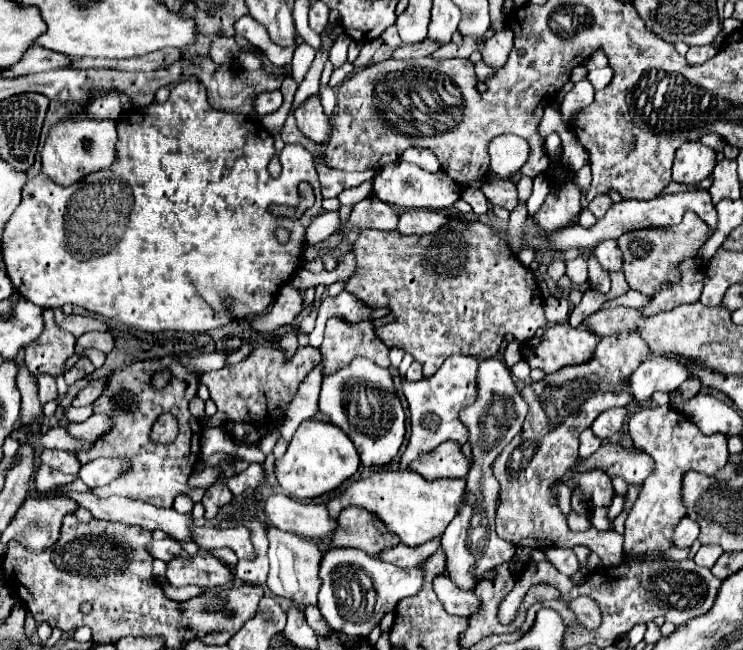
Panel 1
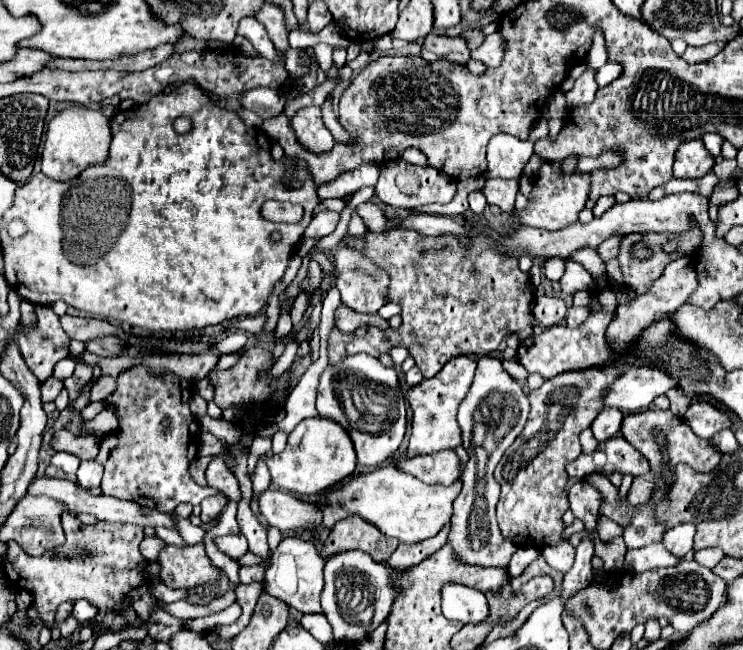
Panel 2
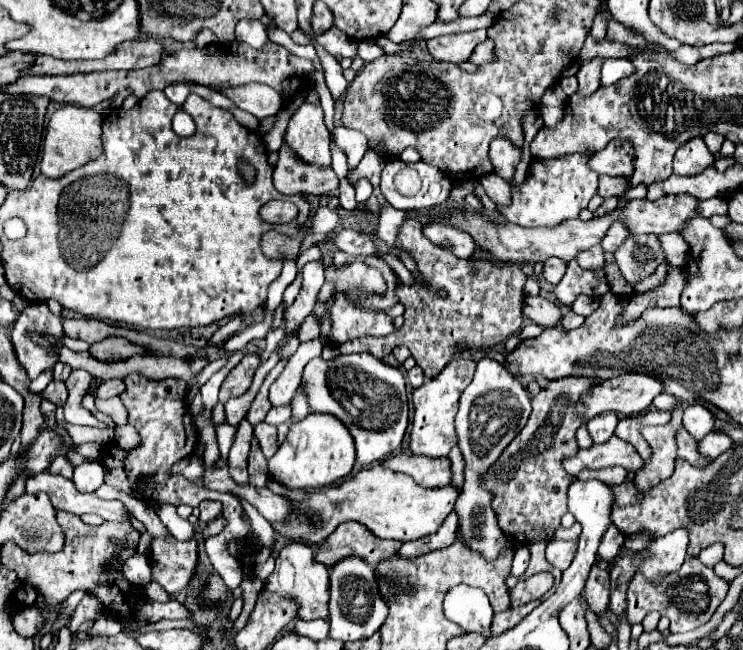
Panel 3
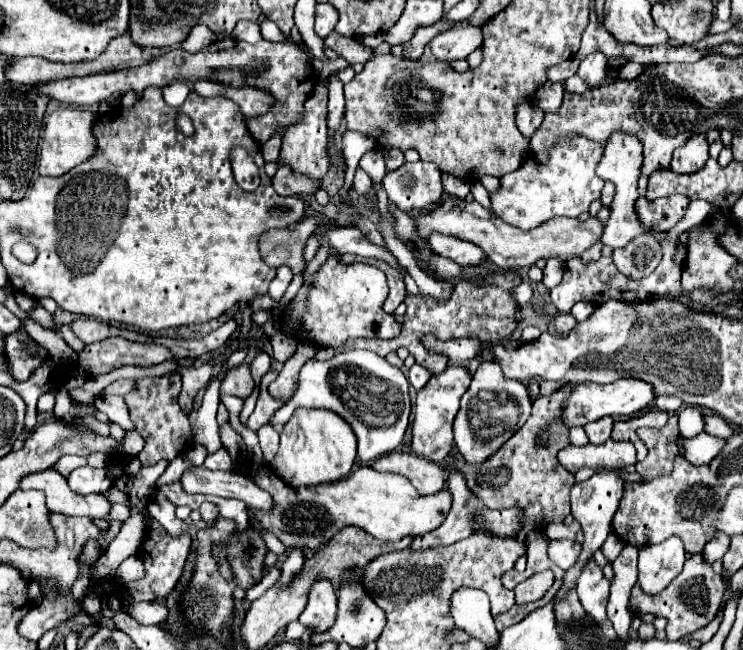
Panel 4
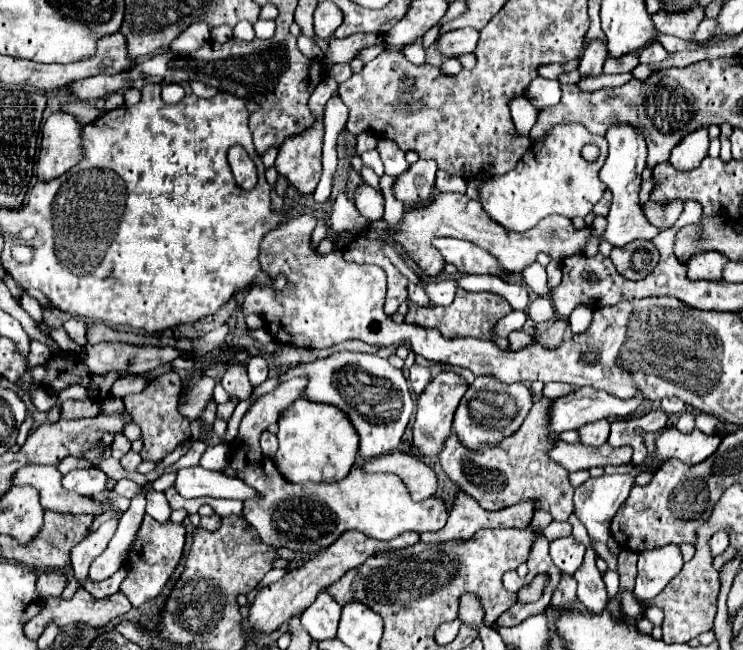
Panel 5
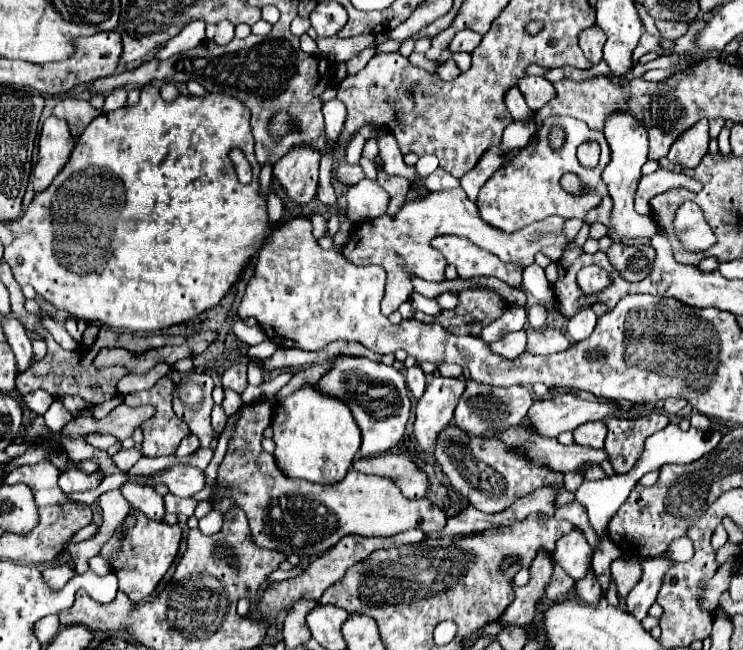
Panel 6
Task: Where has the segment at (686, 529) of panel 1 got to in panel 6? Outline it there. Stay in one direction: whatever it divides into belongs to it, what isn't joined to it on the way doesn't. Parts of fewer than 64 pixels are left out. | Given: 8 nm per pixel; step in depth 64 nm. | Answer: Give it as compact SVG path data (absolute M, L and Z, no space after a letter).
M650 556L650 558L640 558L640 566L642 566L642 578L640 582L632 588L632 592L626 598L628 604L628 612L636 618L642 620L648 612L648 608L656 602L656 596L662 588L662 582L668 574L668 570L674 566L676 562L668 556Z

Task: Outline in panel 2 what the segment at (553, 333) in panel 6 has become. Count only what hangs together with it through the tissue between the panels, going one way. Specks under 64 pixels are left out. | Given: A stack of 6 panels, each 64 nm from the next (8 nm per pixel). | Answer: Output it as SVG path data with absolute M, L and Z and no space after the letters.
M572 306L566 314L566 326L568 328L578 328L590 314L592 314L590 306Z

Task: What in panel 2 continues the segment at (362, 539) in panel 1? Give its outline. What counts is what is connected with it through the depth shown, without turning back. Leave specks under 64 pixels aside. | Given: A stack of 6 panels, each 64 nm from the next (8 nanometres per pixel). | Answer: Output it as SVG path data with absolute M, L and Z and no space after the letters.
M354 514L334 524L330 536L324 542L322 556L332 556L336 552L346 550L362 550L370 554L376 562L384 562L398 546L396 538L384 536L374 524L364 520L362 516Z

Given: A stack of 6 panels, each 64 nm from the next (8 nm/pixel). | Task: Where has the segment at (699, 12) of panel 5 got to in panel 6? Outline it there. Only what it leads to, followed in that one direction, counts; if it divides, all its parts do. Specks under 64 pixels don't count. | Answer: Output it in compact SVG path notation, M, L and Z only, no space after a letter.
M656 20L656 26L658 26L662 36L678 40L680 36L684 36L688 32L690 22L664 22L664 20Z

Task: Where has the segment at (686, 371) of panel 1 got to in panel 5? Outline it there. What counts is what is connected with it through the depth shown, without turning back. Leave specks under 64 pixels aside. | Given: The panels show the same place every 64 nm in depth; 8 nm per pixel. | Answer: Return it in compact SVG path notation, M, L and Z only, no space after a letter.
M584 386L584 388L576 388L574 392L570 392L568 396L562 396L562 398L556 398L554 404L552 404L552 412L550 412L550 420L552 420L552 430L556 434L562 434L566 430L578 430L580 426L588 424L588 422L596 422L596 420L602 420L602 418L626 418L630 416L642 402L644 402L644 394L642 390L638 388L636 390L636 396L632 398L618 398L614 394L608 394L604 390L594 390L590 386Z

